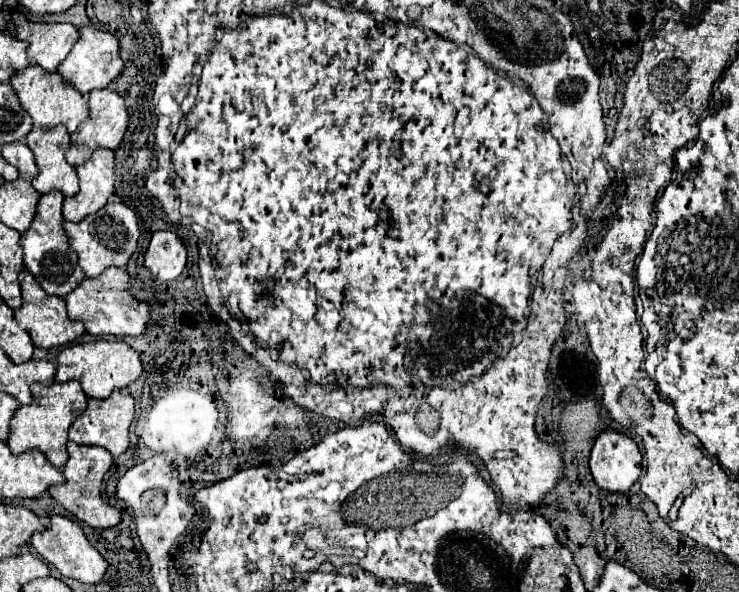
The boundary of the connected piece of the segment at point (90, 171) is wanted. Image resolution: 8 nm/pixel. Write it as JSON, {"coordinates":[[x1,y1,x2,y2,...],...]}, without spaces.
{"coordinates":[[99,147,83,165,77,165,79,177,79,193,73,197,65,197,63,201,63,217,67,221,81,221,89,213,97,213,109,195,113,193,113,151]]}

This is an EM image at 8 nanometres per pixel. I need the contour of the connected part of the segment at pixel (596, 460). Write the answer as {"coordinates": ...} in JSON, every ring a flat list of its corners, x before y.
{"coordinates":[[603,431,593,445,589,467,597,487,611,493,627,493,641,475,641,453,631,437]]}

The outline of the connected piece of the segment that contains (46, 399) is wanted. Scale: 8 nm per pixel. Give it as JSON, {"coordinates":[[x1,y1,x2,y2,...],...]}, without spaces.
{"coordinates":[[65,381,65,383,53,383,53,385,31,385,33,403,19,407,17,413,11,419,11,433,7,439,7,445,11,453,19,455,27,449,39,449,55,467,63,467,67,461,67,429,77,419,79,413,85,411,87,397,79,385,79,381]]}

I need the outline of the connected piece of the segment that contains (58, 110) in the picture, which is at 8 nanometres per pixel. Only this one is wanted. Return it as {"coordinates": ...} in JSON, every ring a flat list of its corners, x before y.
{"coordinates":[[27,65,25,69,19,69,17,73,11,75,9,83,11,83,21,107,31,115,35,127,41,127,41,125,47,125,47,127,65,125,67,131,73,133,77,129,77,125,83,123,87,119,87,115,89,115,85,97,75,87,65,85,61,81,59,73,49,73,49,71,41,69,39,65]]}

